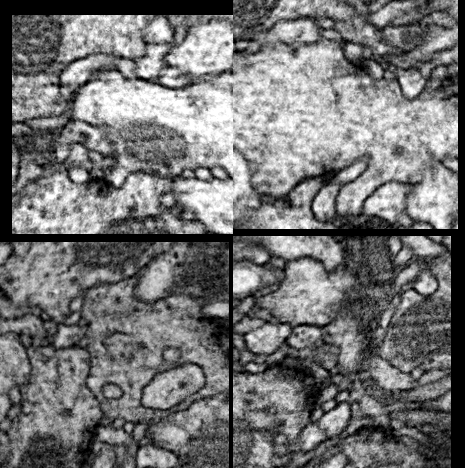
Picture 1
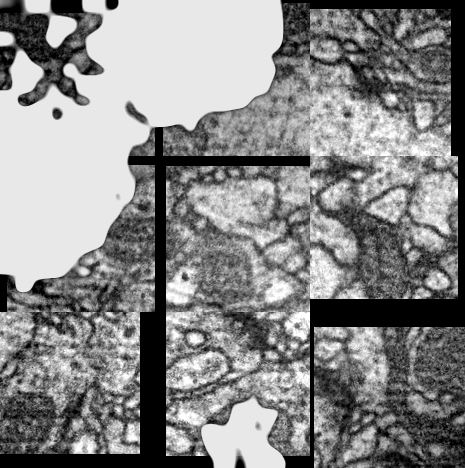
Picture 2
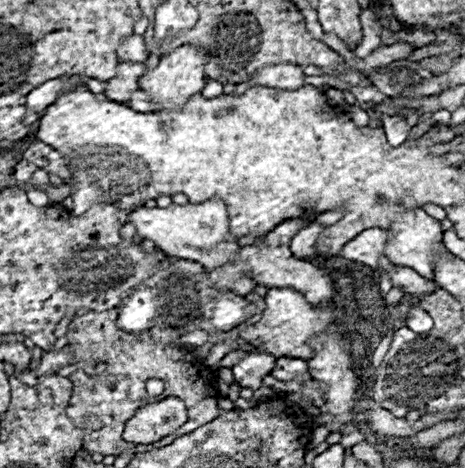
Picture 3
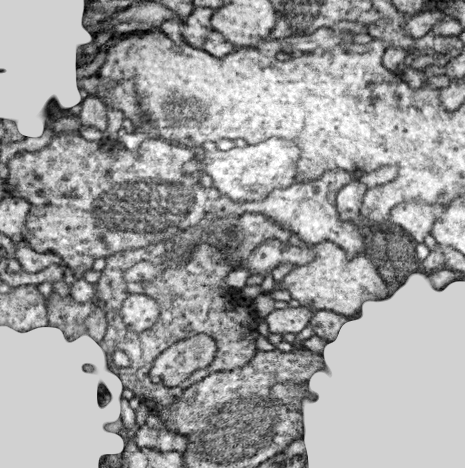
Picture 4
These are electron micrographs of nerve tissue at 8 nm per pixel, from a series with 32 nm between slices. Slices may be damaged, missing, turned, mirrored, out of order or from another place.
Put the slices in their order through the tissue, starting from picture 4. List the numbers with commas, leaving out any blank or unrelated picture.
4, 1, 3, 2

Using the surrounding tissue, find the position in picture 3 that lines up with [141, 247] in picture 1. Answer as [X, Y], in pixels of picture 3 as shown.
[123, 279]

